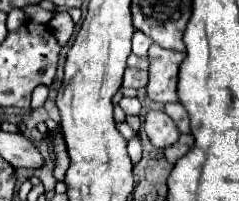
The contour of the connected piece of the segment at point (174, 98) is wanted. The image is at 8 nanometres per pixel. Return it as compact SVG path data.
M153 44L149 50L149 84L147 94L155 102L179 102L177 80L179 64L183 62L185 52L165 50L159 44Z

